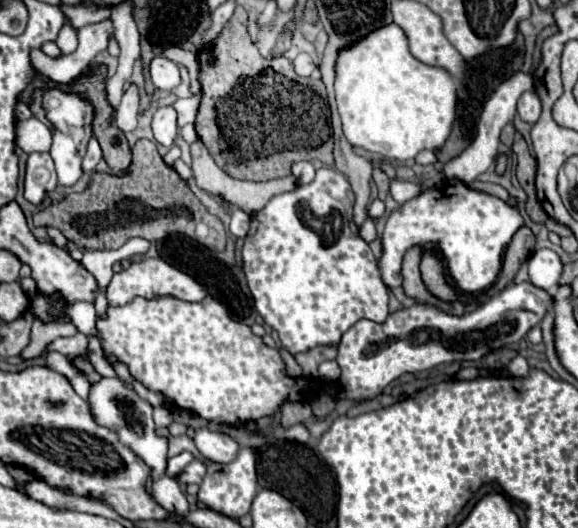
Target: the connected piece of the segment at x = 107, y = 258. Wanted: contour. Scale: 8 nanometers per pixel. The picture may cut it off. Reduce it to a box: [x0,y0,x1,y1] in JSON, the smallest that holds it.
[81,250,125,316]

